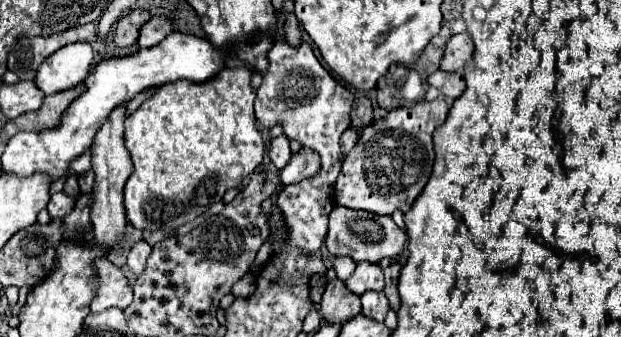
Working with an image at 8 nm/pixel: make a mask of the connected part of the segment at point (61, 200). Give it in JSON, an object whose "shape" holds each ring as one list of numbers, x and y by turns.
{"shape":[[57,192,57,194,51,196,51,202,49,202,47,210,49,210,51,218,63,218,63,216,67,216,75,208,75,202,77,200,75,198,69,198,69,194]]}

